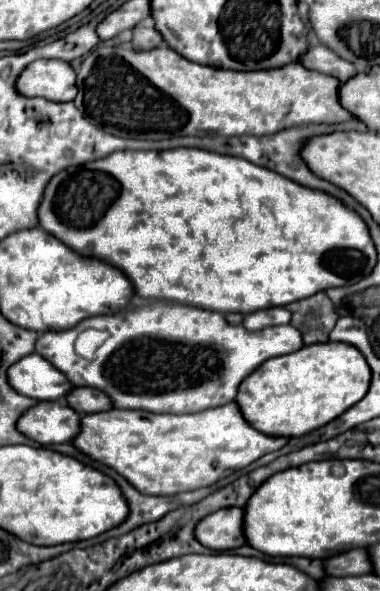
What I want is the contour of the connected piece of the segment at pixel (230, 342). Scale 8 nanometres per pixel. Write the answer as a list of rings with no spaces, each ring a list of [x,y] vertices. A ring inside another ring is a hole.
[[[147,304],[135,310],[123,310],[117,314],[93,316],[83,320],[81,324],[61,330],[61,332],[43,332],[37,338],[35,352],[49,360],[59,372],[67,376],[67,380],[75,386],[91,386],[105,392],[115,408],[129,408],[129,410],[147,410],[147,412],[171,412],[171,414],[187,414],[187,412],[201,412],[207,408],[217,408],[229,404],[237,396],[239,384],[265,360],[273,356],[283,356],[299,350],[303,346],[301,332],[291,324],[285,326],[271,326],[261,332],[249,332],[243,326],[231,326],[225,320],[225,314],[203,310],[187,304]],[[97,328],[107,330],[107,342],[97,350],[97,358],[87,362],[85,358],[77,356],[73,344],[83,330]]]

